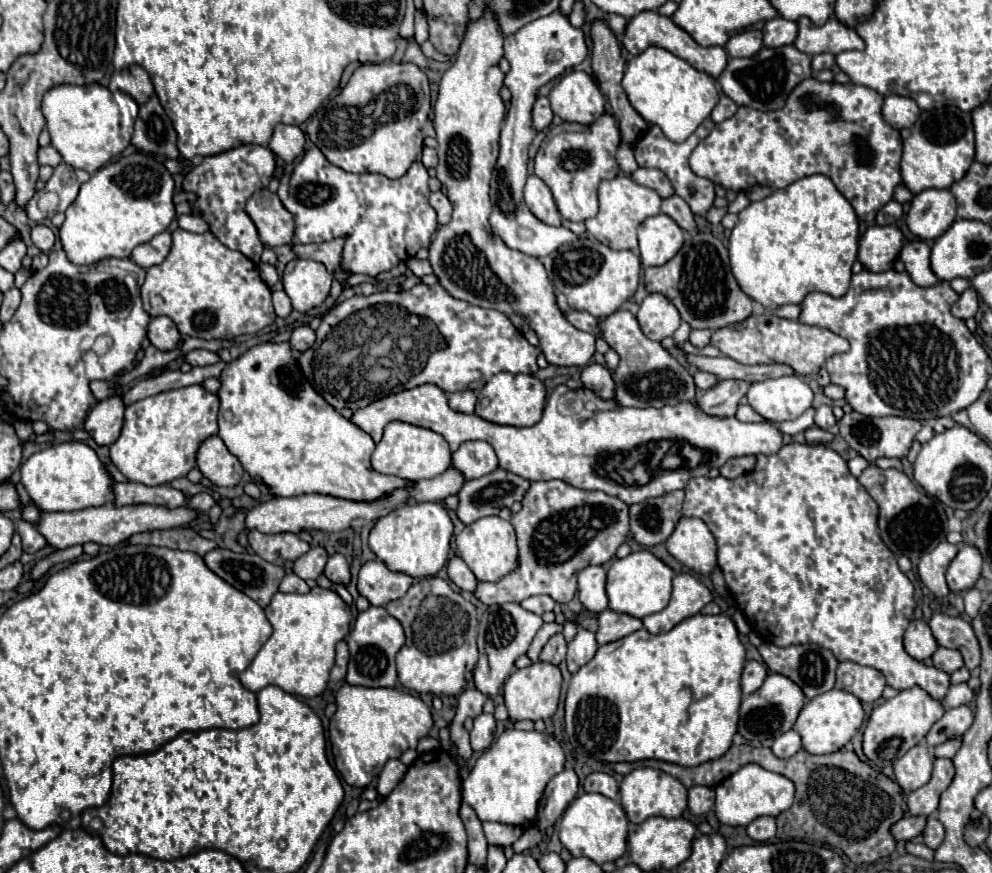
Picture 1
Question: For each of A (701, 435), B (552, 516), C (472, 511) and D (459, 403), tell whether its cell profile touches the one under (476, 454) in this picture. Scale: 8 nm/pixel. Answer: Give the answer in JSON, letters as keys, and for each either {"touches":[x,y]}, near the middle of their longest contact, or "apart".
{"A":{"touches":[481,440]},"B":"apart","C":{"touches":[483,475]},"D":"apart"}

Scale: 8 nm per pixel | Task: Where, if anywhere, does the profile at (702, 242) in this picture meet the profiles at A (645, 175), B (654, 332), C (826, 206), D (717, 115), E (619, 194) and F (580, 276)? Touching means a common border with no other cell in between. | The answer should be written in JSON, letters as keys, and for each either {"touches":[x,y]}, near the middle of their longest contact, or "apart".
{"A":"apart","B":{"touches":[669,300]},"C":{"touches":[735,277]},"D":"apart","E":"apart","F":{"touches":[641,274]}}

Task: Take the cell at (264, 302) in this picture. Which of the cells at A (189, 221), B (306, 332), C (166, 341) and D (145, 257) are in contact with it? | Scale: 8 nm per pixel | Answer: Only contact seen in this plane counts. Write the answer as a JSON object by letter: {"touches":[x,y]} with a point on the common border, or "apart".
{"A":{"touches":[190,230]},"B":"apart","C":{"touches":[171,320]},"D":{"touches":[167,255]}}

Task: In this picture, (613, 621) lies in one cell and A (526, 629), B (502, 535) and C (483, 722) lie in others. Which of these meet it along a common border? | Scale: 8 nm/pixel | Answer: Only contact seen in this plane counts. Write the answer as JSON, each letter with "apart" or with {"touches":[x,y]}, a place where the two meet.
{"A":"apart","B":"apart","C":"apart"}

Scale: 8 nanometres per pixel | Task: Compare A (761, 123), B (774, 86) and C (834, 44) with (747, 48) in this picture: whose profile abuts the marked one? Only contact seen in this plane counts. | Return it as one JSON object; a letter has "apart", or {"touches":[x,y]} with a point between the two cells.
{"A":"apart","B":{"touches":[747,56]},"C":"apart"}

